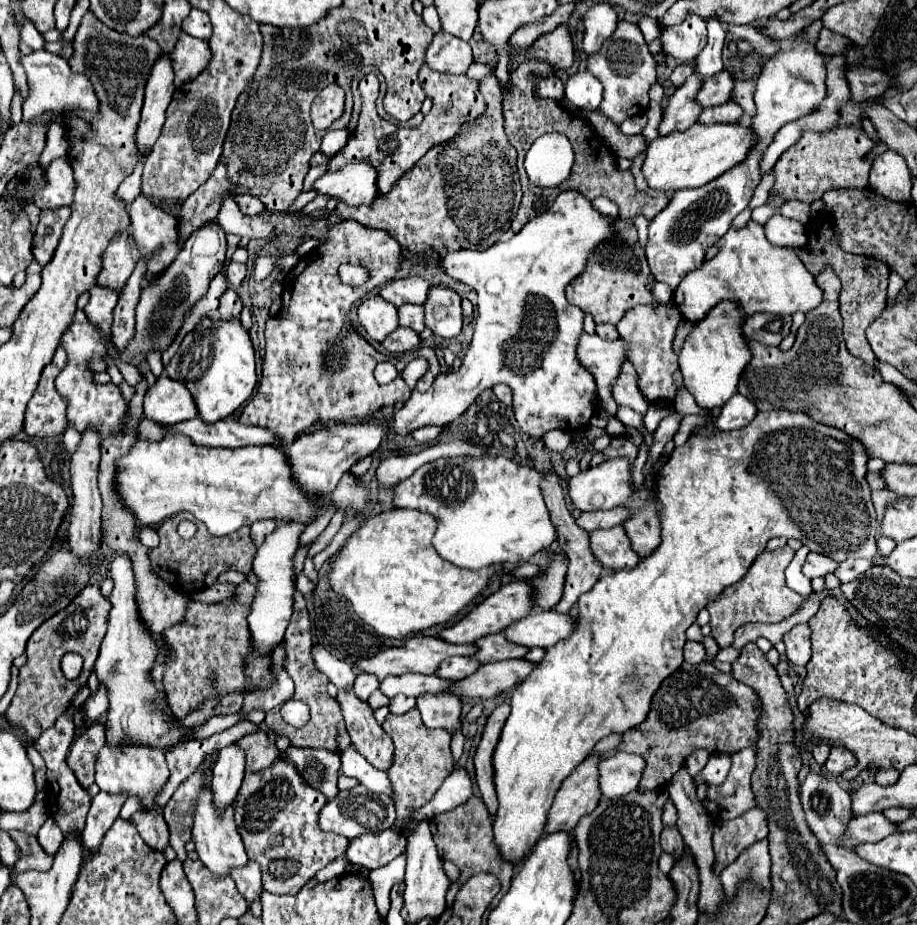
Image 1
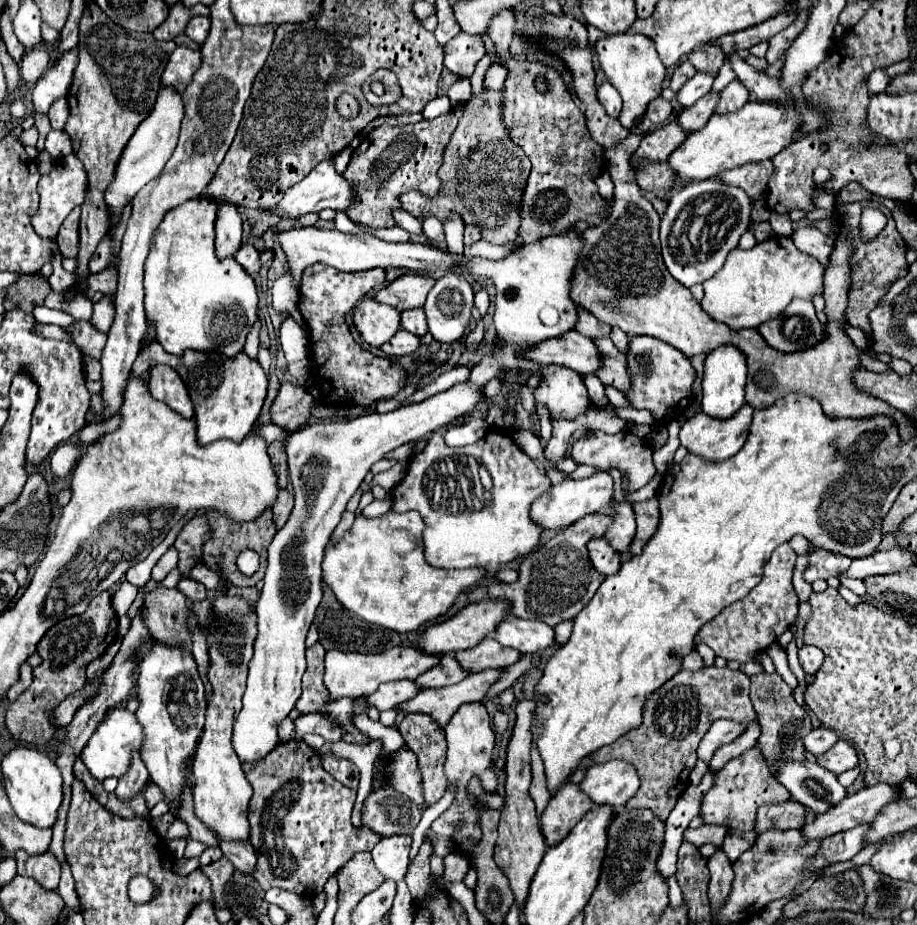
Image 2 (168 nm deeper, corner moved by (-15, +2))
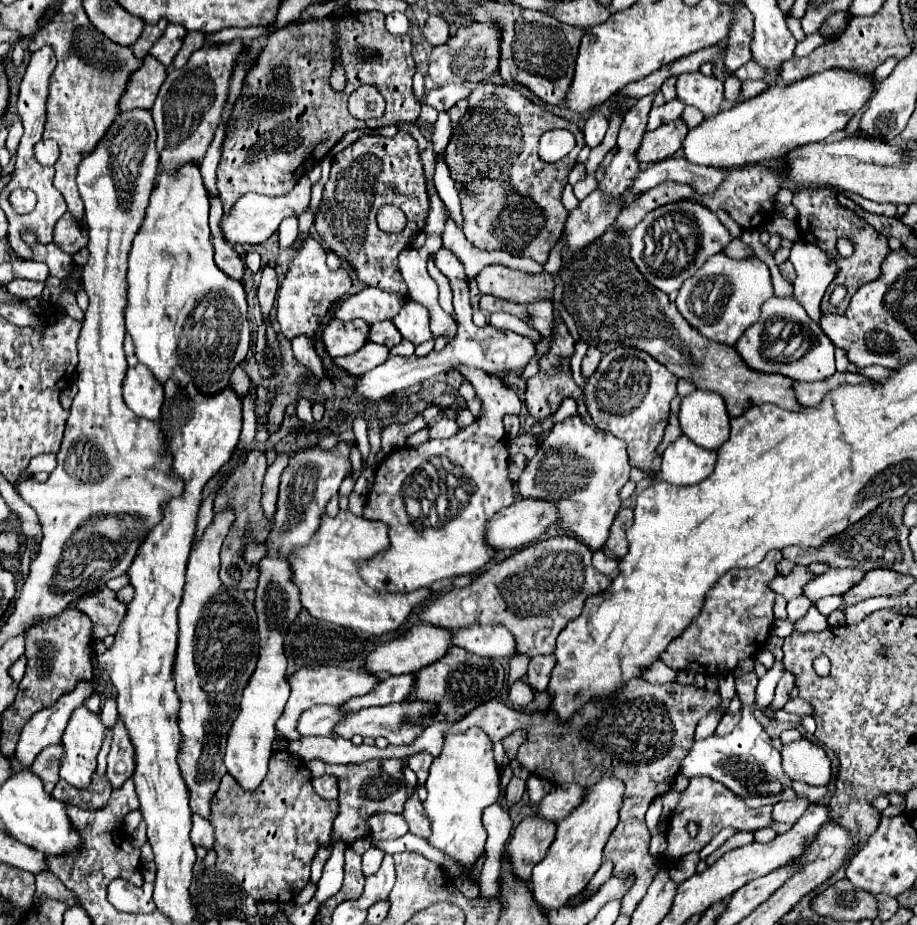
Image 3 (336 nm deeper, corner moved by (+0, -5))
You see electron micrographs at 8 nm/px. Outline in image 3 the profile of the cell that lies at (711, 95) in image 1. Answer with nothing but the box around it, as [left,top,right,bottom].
[638,118,688,162]

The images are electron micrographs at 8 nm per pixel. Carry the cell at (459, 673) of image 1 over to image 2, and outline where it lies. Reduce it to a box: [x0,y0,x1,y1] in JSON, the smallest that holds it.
[415,653,467,689]

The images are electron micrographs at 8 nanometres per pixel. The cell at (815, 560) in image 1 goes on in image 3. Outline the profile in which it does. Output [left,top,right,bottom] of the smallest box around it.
[772,566,814,600]

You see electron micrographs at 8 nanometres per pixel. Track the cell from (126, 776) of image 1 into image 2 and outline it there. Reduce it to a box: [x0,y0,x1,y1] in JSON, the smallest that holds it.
[81,707,143,781]

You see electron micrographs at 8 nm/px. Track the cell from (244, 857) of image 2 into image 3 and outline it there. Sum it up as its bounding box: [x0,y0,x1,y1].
[190,814,214,852]

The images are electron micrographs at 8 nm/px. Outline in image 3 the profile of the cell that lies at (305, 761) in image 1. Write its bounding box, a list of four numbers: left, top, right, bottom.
[312,774,338,798]

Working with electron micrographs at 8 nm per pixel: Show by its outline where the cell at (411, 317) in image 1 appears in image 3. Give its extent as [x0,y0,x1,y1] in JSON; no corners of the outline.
[370,322,402,348]

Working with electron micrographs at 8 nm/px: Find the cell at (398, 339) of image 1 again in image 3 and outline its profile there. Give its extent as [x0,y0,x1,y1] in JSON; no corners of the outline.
[336,342,390,376]

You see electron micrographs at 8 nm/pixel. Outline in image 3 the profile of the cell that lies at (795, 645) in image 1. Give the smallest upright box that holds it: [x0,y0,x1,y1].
[772,672,796,708]

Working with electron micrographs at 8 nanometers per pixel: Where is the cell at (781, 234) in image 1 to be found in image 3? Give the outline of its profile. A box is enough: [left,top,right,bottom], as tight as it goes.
[790,242,838,322]

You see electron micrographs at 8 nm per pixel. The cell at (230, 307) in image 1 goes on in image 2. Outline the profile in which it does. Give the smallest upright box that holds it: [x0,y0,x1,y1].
[245,321,259,359]

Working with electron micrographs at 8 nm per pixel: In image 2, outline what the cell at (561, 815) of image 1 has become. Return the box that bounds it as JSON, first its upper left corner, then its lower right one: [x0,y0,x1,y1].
[541,783,593,845]

